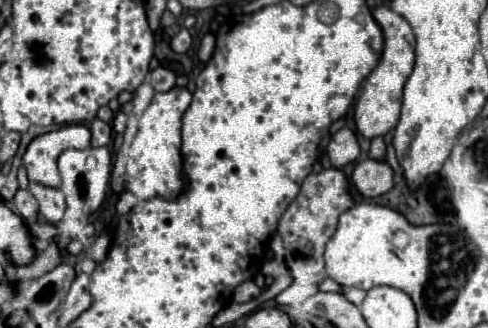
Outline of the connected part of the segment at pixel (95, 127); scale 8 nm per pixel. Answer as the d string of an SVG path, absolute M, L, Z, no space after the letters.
M94 119L90 125L92 131L92 145L94 147L106 147L112 141L112 127L100 119Z

